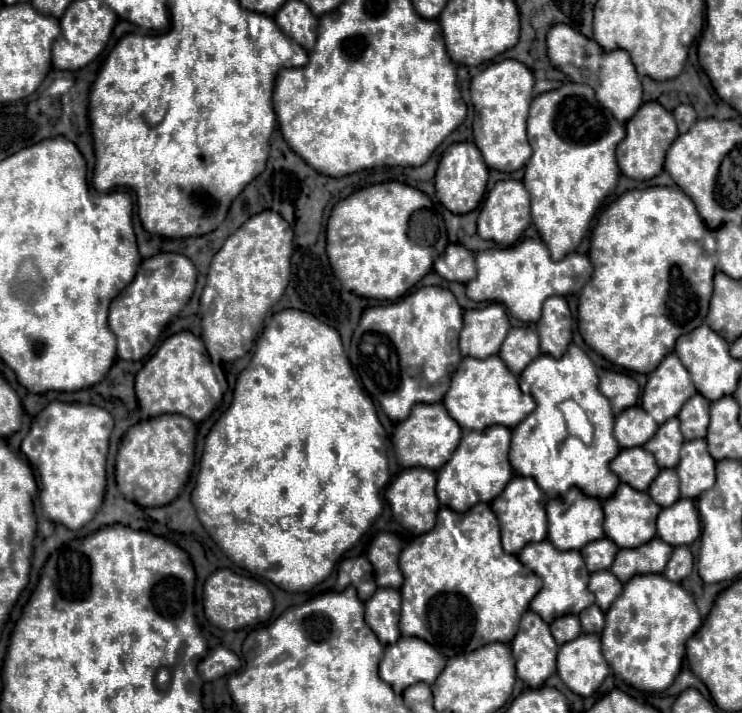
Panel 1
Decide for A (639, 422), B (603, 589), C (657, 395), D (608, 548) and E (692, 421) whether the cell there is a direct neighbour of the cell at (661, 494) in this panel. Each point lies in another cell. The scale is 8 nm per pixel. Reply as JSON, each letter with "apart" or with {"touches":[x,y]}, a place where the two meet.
{"A":"apart","B":"apart","C":"apart","D":"apart","E":"apart"}

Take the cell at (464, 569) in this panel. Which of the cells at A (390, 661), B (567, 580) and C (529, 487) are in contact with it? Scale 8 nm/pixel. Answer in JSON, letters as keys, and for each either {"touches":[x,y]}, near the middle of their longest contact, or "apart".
{"A":{"touches":[427,642]},"B":{"touches":[535,574]},"C":{"touches":[499,532]}}

